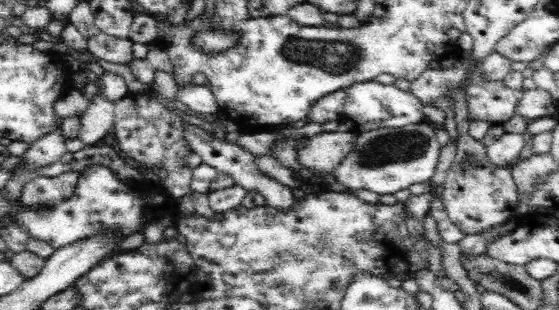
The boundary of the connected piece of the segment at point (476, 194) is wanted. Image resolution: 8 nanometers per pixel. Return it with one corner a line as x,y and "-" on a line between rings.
458,93
456,99
455,115
456,129
458,131
457,156
447,171
447,178
443,184
443,192
439,194
445,211
451,222
465,234
476,233
500,222
507,222
524,212
524,206
518,201
516,188
509,168
495,168
487,162
484,148
481,142
476,141
467,133
469,122
466,119
467,109
462,108
461,103
465,100
463,93

